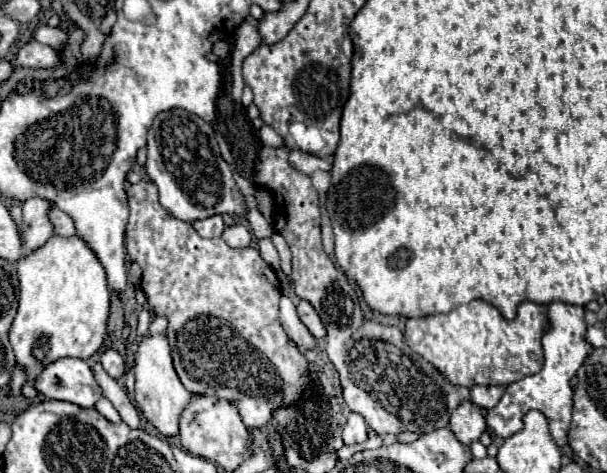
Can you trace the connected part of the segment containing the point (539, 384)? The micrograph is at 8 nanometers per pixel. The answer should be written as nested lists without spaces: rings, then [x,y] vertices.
[[[551,303],[547,305],[547,315],[549,315],[549,331],[543,335],[543,351],[545,351],[545,365],[539,373],[527,375],[511,385],[507,385],[505,395],[501,401],[487,411],[487,427],[493,429],[501,437],[511,437],[513,433],[523,429],[521,417],[529,409],[541,411],[549,419],[551,435],[563,447],[567,443],[567,429],[571,423],[571,377],[577,373],[581,367],[583,359],[591,353],[591,345],[585,341],[585,317],[583,317],[583,307],[577,305],[567,305],[567,303]]]

